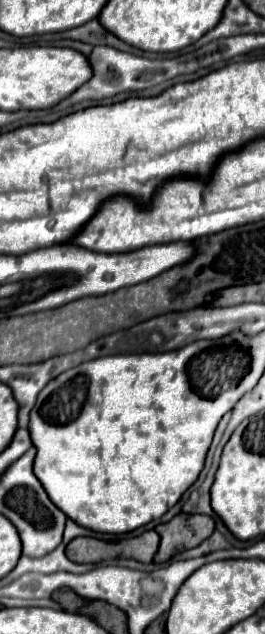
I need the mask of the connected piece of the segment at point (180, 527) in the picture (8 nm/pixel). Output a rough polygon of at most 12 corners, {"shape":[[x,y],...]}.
{"shape":[[178,514],[154,528],[154,562],[198,546],[214,532],[204,514]]}

